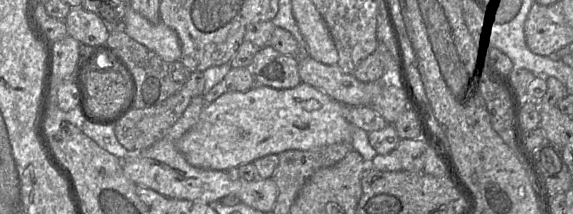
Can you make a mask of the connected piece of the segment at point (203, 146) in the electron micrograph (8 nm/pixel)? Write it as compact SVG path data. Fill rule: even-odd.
M304 82L289 89L253 87L245 92L226 92L204 106L197 124L178 139L176 147L194 167L227 171L286 150L313 150L351 142L356 127L345 118L343 107Z

